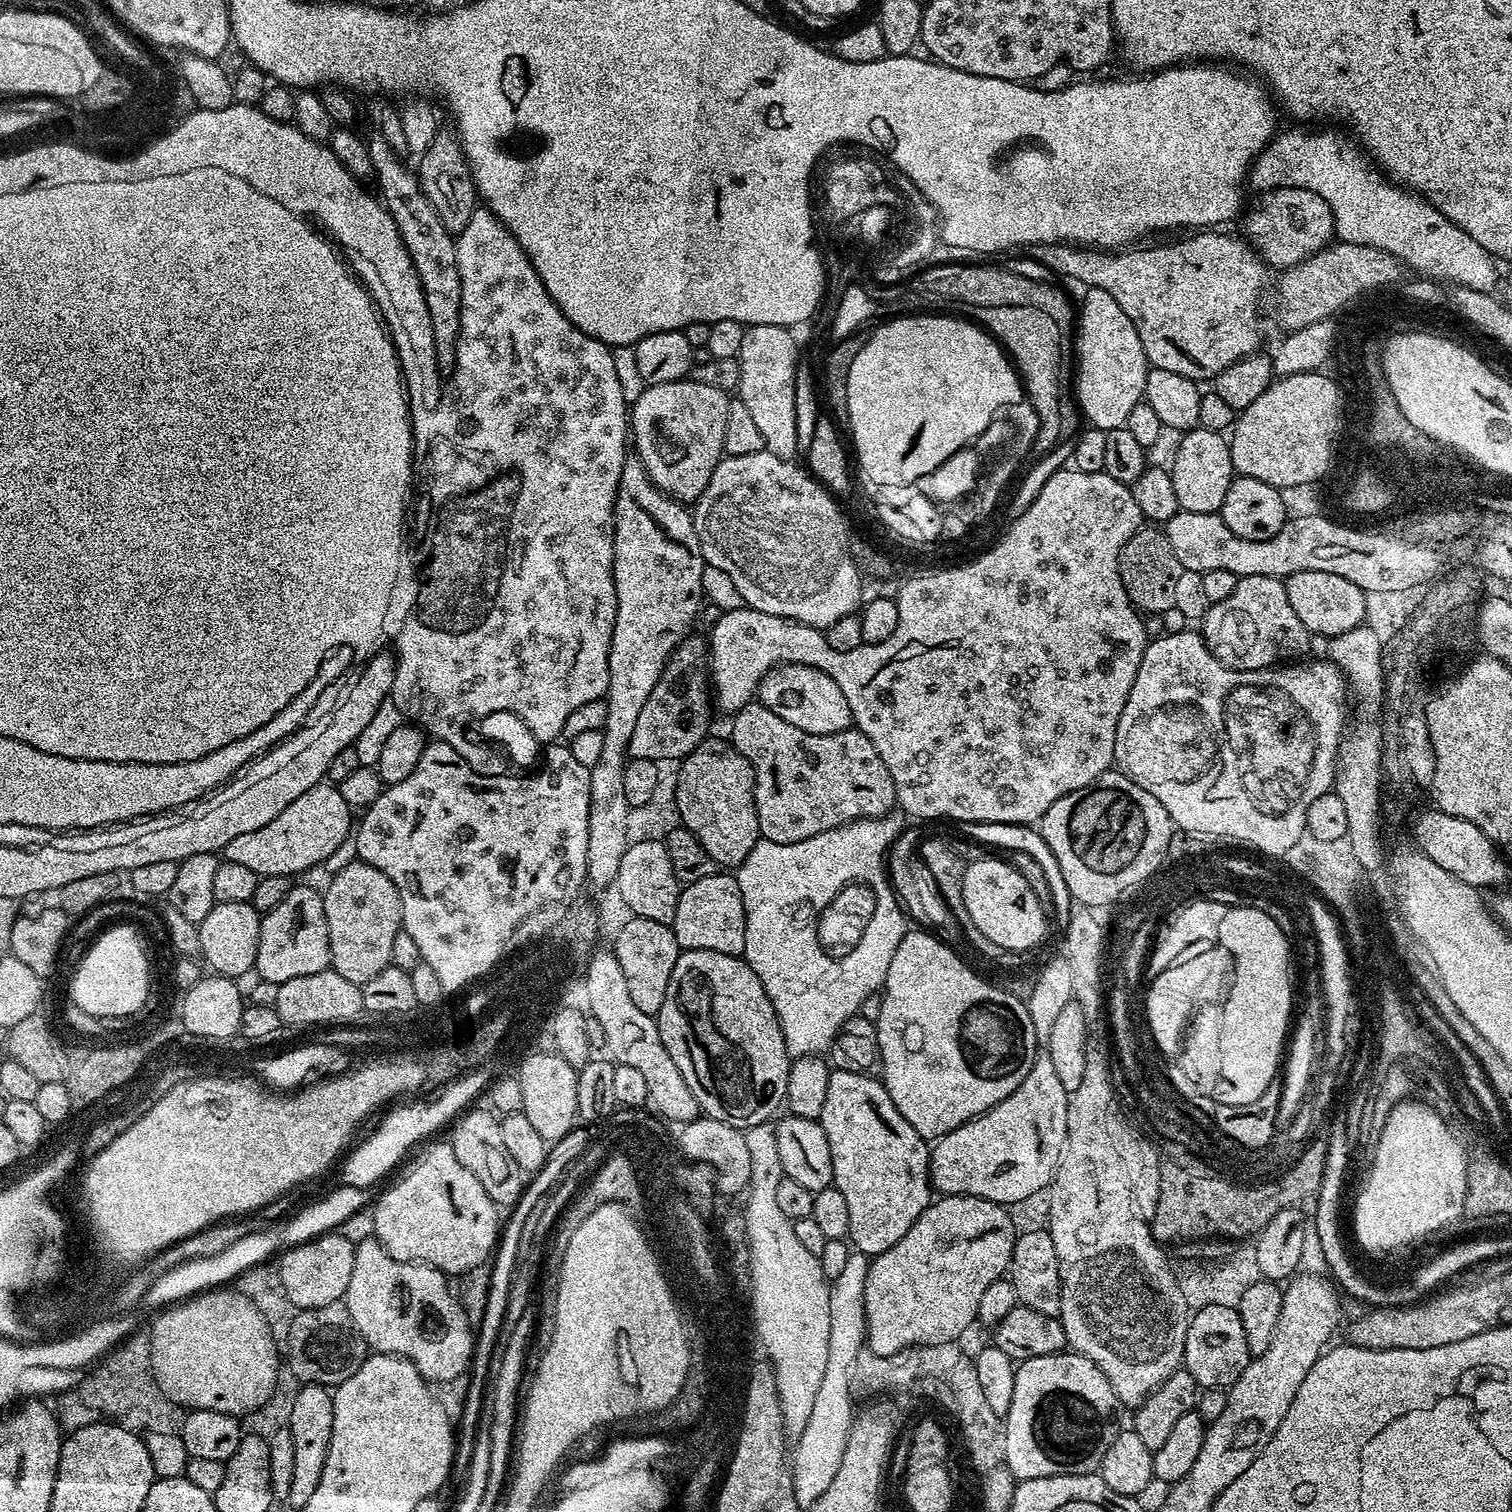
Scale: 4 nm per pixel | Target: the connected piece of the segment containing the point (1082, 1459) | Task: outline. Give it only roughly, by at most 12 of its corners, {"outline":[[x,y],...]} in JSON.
{"outline":[[1090,1358],[1019,1361],[1017,1481],[1095,1473],[1118,1401]]}

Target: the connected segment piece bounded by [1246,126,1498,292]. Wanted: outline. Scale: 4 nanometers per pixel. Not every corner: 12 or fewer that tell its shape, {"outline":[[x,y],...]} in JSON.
{"outline":[[1292,126],[1247,187],[1314,190],[1337,241],[1479,292],[1497,261],[1351,135]]}

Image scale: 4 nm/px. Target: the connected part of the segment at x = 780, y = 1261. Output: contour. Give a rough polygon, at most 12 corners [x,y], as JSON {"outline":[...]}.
{"outline":[[771,1123],[744,1132],[750,1309],[784,1431],[804,1432],[830,1281],[777,1205]]}

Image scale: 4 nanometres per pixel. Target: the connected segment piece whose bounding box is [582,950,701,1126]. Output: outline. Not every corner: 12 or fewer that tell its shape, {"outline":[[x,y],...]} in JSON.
{"outline":[[615,951],[582,985],[607,1055],[644,1075],[648,1104],[677,1125],[701,1115],[654,1017],[630,998]]}

